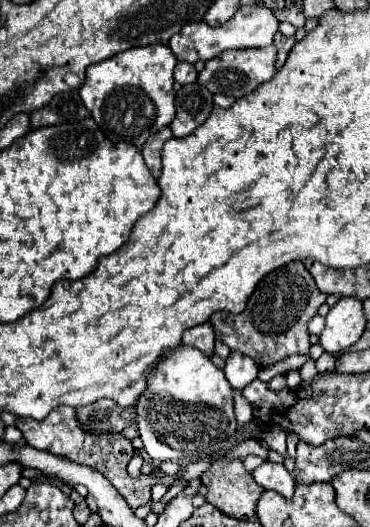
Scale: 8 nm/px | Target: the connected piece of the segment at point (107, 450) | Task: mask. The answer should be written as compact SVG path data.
M56 407L42 421L16 419L16 427L22 431L24 441L28 445L38 447L42 451L50 451L54 455L64 455L68 459L74 459L76 463L82 463L82 465L88 465L88 467L100 471L118 489L118 493L126 501L130 501L130 505L140 507L140 505L146 505L150 501L150 487L156 483L156 477L154 475L144 475L140 479L132 479L128 475L128 471L126 471L126 465L128 465L128 461L134 455L132 443L128 439L124 439L120 433L110 433L110 435L84 433L80 423L76 421L74 407Z

